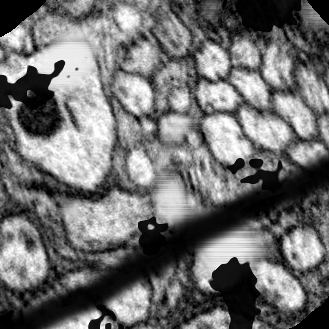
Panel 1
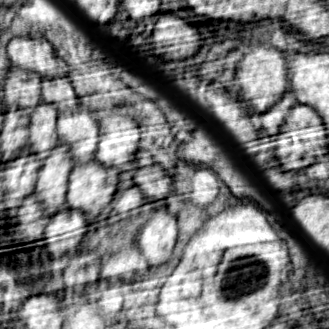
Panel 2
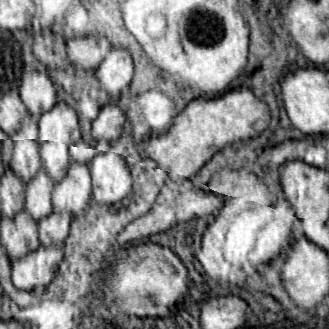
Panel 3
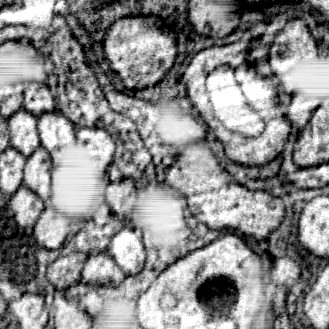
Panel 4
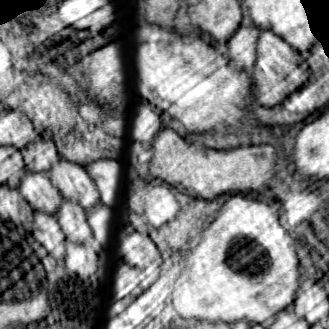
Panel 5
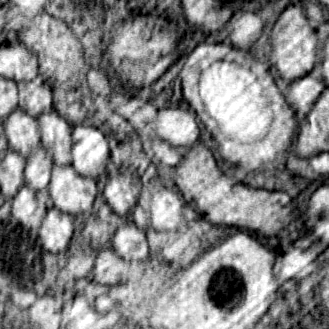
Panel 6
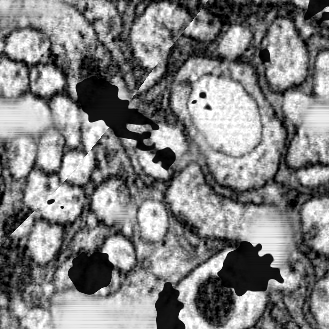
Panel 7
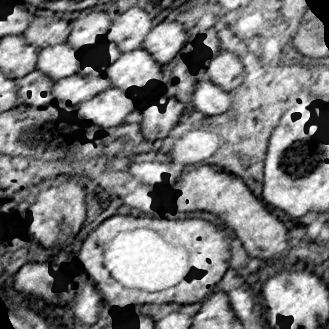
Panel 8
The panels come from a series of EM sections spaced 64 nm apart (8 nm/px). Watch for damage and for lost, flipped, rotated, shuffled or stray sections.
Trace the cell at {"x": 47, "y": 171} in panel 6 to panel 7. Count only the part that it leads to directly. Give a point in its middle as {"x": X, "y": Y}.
{"x": 50, "y": 144}

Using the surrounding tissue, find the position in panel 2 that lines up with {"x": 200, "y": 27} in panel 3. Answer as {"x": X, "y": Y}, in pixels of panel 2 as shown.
{"x": 239, "y": 277}

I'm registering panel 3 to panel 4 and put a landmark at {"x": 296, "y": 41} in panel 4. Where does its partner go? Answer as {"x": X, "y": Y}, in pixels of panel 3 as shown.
{"x": 311, "y": 293}

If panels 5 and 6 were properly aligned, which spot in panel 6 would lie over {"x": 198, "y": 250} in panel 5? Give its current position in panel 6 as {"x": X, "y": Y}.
{"x": 188, "y": 269}

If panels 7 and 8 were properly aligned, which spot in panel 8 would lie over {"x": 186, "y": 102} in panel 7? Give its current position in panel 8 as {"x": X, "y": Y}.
{"x": 116, "y": 232}

